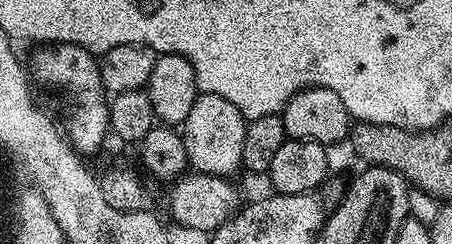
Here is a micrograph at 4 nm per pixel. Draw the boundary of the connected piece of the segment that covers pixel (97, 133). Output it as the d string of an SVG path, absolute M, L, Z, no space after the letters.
M56 42L54 44L43 44L29 62L29 74L36 83L40 82L43 86L52 86L55 90L67 90L67 94L75 103L71 106L71 111L67 114L67 130L65 126L65 137L71 143L72 150L80 155L88 156L93 154L103 146L103 137L108 137L109 127L107 125L107 108L109 105L108 95L105 93L99 75L99 63L96 55L89 53L85 48L78 44L68 42Z

